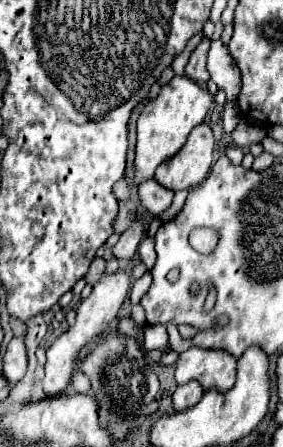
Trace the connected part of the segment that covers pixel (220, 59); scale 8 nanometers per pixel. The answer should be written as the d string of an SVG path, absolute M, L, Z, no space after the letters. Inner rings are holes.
M221 39L211 41L206 67L211 81L219 89L225 91L227 100L236 102L241 88L241 75L229 49L225 47L225 43Z

